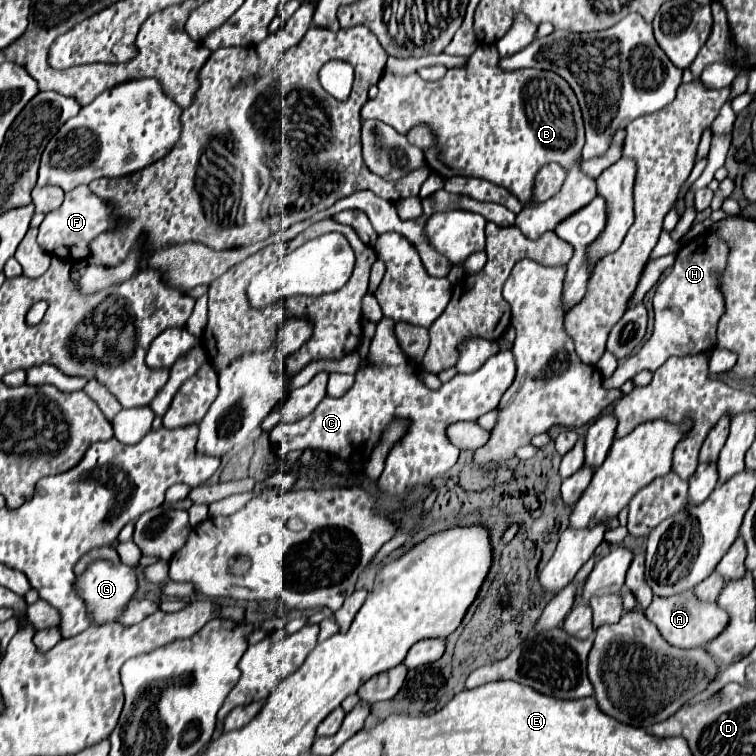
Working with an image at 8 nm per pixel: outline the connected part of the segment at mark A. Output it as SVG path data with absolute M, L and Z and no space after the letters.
M692 589L676 593L672 597L654 597L650 607L646 609L646 619L658 627L658 631L670 645L680 649L702 647L704 643L708 645L728 627L728 613L720 609L718 603L704 603L696 599Z

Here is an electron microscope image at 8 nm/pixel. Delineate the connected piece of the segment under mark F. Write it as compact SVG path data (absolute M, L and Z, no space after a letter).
M86 185L76 187L74 191L66 193L64 203L56 209L50 211L42 225L40 225L40 233L38 233L38 245L58 257L58 259L70 259L70 261L82 261L88 259L90 255L90 243L106 233L106 231L116 231L116 215L112 215L112 209L108 209L108 203L102 201L100 197L96 197Z

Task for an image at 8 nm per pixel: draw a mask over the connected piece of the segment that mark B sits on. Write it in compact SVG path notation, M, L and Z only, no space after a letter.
M480 45L462 67L448 69L446 75L434 83L420 79L416 73L384 73L378 81L378 97L362 107L362 119L378 119L392 125L402 135L418 125L426 125L436 137L436 147L424 149L426 163L432 171L444 179L454 175L488 179L526 201L532 193L534 173L544 163L558 163L570 171L576 167L584 147L584 123L574 91L556 73L536 69L502 71L498 61L496 45Z

